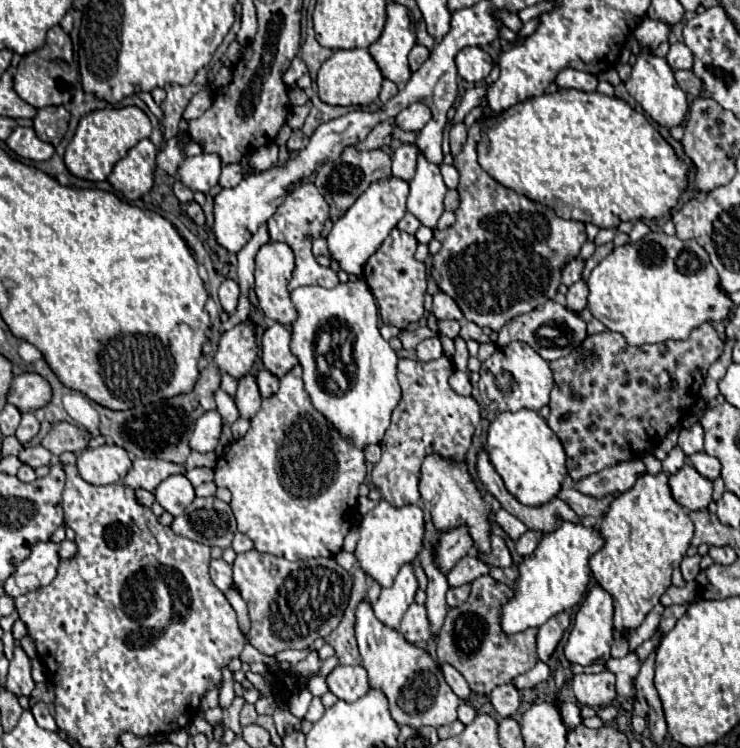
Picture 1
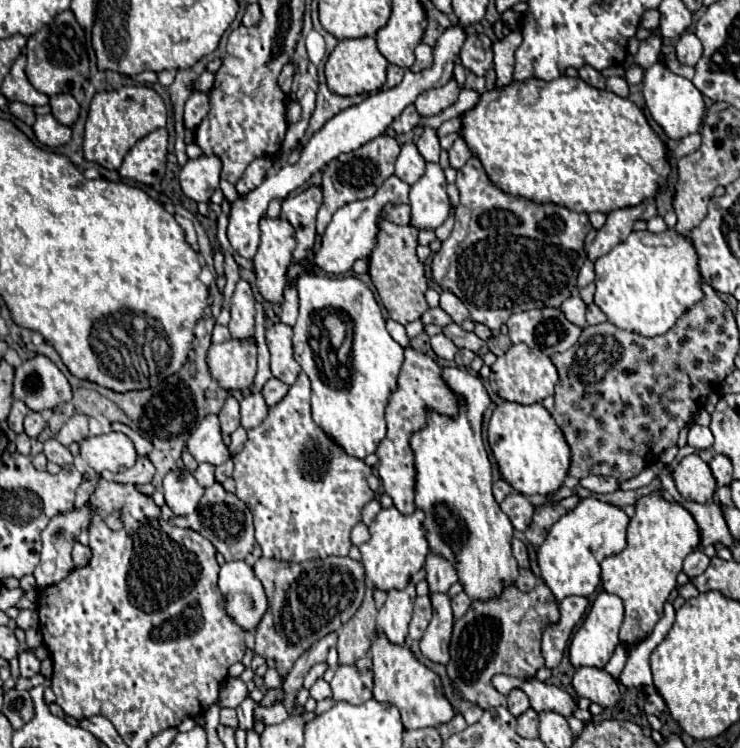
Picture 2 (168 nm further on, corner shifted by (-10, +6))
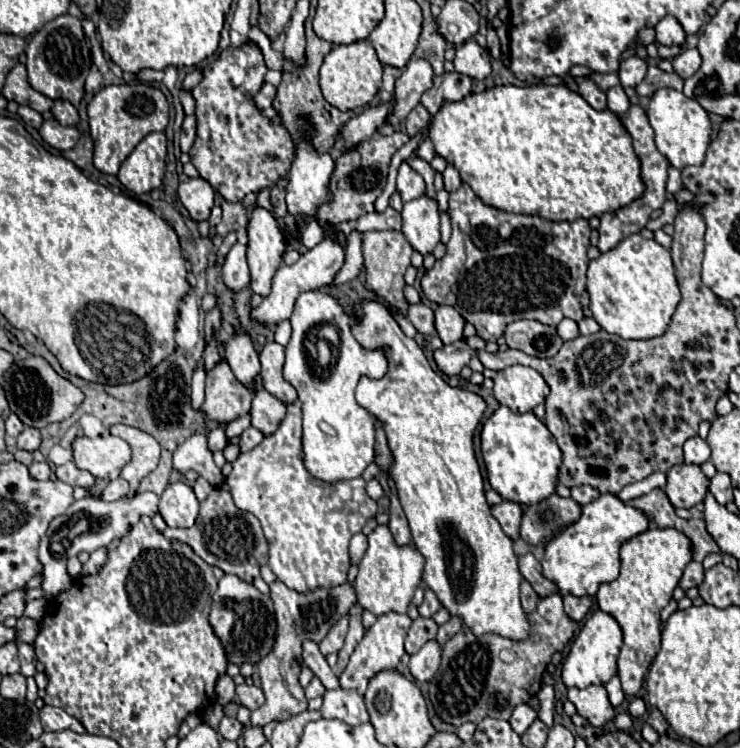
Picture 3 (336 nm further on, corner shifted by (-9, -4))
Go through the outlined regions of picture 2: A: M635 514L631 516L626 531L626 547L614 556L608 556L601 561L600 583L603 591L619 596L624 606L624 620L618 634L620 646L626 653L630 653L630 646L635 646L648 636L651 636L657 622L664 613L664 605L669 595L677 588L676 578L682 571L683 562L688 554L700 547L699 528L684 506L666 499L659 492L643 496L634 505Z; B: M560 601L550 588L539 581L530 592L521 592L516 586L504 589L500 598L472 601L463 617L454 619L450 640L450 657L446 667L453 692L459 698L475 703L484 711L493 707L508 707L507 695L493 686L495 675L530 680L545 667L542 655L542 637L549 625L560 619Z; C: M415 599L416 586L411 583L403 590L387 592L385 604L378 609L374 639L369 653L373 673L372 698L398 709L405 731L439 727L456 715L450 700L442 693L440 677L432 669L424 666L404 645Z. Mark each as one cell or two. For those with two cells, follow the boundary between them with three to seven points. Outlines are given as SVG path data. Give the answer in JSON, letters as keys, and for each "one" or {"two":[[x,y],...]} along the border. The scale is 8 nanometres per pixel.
{"A":"one","B":"one","C":{"two":[[374,637],[384,635],[392,643],[403,645]]}}

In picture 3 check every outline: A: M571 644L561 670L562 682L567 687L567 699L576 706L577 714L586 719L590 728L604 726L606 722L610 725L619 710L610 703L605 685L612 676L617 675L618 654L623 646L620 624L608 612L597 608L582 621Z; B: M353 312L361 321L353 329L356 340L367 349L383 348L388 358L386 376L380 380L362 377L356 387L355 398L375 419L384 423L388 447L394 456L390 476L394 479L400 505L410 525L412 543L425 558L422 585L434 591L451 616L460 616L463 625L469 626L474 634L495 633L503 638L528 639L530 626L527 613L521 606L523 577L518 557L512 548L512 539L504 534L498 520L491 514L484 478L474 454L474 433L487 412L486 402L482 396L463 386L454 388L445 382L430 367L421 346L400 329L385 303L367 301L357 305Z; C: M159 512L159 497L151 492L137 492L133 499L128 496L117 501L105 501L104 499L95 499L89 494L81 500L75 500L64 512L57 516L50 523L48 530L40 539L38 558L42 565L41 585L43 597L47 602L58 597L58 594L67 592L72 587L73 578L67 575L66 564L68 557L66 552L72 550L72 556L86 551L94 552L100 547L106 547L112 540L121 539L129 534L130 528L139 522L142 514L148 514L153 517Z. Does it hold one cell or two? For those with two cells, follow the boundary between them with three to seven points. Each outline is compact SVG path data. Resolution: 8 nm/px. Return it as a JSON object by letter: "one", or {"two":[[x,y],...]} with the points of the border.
{"A":{"two":[[604,686],[592,684],[583,688],[570,686],[567,689]]},"B":"one","C":"one"}

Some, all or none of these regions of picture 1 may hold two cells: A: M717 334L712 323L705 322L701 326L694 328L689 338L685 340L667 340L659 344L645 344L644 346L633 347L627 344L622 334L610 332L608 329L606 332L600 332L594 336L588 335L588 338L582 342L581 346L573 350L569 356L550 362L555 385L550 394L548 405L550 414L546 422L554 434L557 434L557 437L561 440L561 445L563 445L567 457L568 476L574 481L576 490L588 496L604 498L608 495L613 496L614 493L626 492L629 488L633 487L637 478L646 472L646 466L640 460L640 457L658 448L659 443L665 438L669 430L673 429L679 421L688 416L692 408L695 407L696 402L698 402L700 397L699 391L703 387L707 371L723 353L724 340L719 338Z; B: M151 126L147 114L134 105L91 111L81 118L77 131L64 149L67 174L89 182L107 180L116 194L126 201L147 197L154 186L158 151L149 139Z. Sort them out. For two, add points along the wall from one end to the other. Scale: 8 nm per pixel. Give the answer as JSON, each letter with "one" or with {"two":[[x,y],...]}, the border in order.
{"A":{"two":[[639,458],[624,459],[613,465],[608,465],[595,473],[581,477],[574,482]]},"B":{"two":[[148,139],[144,138],[138,141],[114,165],[107,179]]}}

